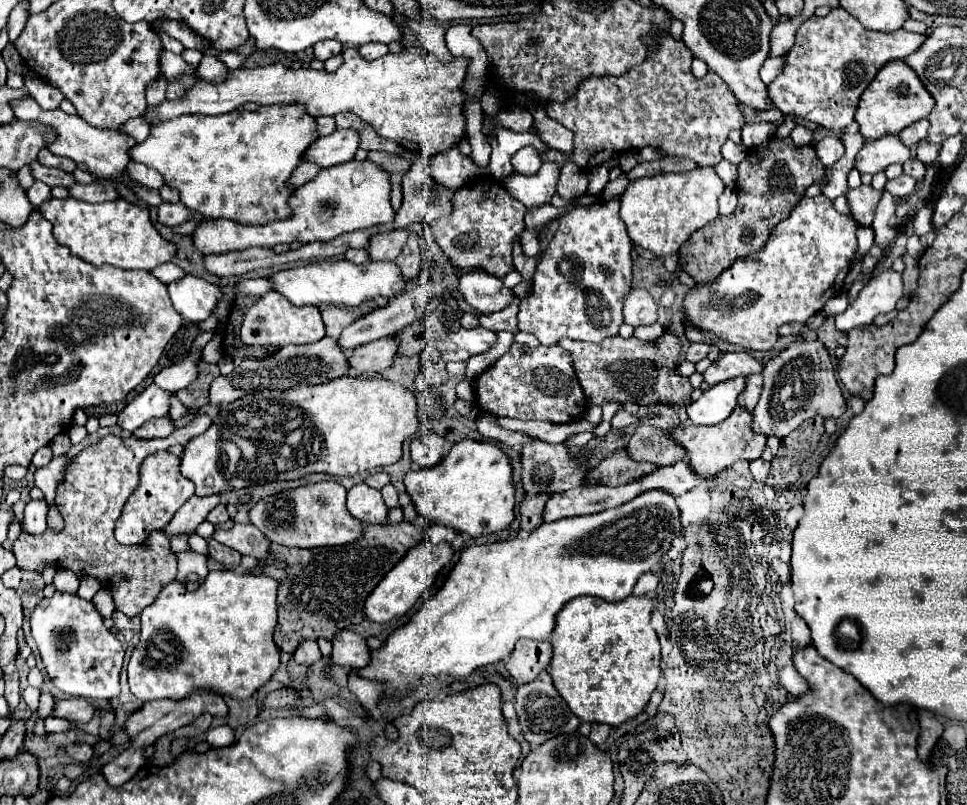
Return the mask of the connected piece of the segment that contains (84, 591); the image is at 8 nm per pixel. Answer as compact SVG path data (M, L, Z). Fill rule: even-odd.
M85 577L83 581L81 581L81 585L79 585L79 591L77 591L77 595L81 597L81 599L91 599L97 591L101 589L101 585L95 581L95 579L91 579L91 577Z

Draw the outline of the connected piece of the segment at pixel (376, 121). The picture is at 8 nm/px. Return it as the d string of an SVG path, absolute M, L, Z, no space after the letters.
M355 47L345 49L341 55L343 63L335 73L315 69L293 71L281 63L235 69L221 85L199 81L181 101L165 101L155 113L147 109L145 119L155 123L157 119L165 121L187 113L223 115L253 101L257 105L303 105L311 117L351 111L371 123L381 137L391 139L421 157L433 157L463 139L465 95L461 85L467 75L467 59L453 59L445 65L423 47L409 47L399 55L389 53L375 61L365 61Z

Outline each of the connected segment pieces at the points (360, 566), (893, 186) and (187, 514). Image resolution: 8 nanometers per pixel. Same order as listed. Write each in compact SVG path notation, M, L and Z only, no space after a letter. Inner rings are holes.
M413 523L397 525L365 525L363 535L339 547L317 547L317 549L297 549L271 543L271 559L261 561L249 573L261 575L263 565L279 565L285 561L285 581L279 583L277 611L279 621L275 627L275 643L281 651L293 653L301 639L333 639L341 629L347 629L363 621L363 605L379 581L405 557L405 553L425 539L425 529Z
M903 173L901 177L889 181L889 189L887 189L887 191L893 193L893 195L899 199L899 197L905 197L907 193L911 193L913 189L915 189L915 179Z
M193 495L171 519L171 523L163 529L167 537L187 535L197 529L199 523L205 521L207 513L219 505L219 497L197 497Z

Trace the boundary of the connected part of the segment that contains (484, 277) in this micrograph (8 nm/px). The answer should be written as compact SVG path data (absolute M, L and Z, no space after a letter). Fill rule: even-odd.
M467 271L459 279L459 291L463 299L483 315L497 313L513 301L513 291L487 271Z

